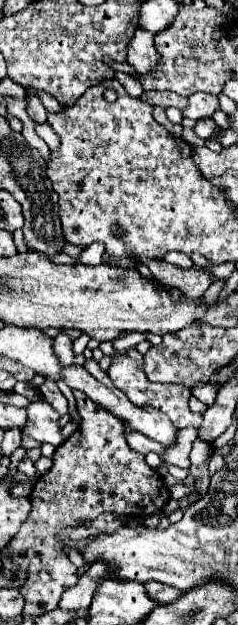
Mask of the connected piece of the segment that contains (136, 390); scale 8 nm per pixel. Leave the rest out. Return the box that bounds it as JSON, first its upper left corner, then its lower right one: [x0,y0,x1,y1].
[99,343,203,429]

